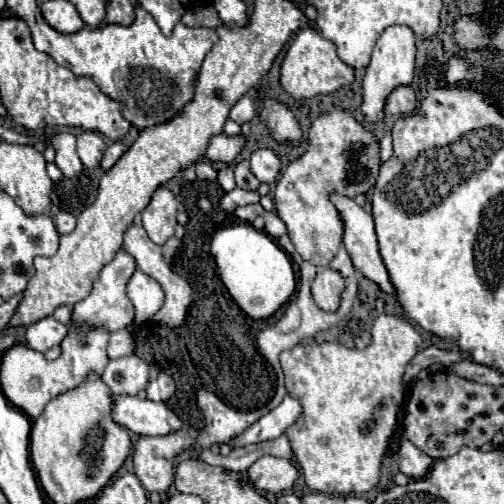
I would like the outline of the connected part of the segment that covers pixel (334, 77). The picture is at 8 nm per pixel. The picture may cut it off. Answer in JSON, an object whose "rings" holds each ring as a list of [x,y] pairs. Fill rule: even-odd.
{"rings":[[[303,28],[293,36],[281,66],[281,86],[293,98],[313,98],[317,94],[331,94],[341,86],[351,84],[353,80],[355,80],[353,68],[339,58],[337,46],[331,40],[325,40],[313,28]]]}

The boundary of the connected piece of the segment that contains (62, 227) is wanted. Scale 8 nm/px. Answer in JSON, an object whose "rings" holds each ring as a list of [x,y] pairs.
{"rings":[[[61,210],[57,216],[55,216],[55,226],[57,226],[57,232],[59,234],[69,234],[73,228],[75,228],[75,216]]]}

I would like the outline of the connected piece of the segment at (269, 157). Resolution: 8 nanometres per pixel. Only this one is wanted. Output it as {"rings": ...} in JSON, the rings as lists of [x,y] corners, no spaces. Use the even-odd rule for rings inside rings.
{"rings":[[[267,148],[255,150],[249,158],[249,164],[251,164],[251,172],[255,174],[255,178],[259,182],[267,182],[267,184],[273,184],[279,176],[279,170],[281,170],[279,158]]]}

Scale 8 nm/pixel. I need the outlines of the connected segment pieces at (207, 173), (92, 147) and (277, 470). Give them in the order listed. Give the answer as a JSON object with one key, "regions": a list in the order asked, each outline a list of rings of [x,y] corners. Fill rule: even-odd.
{"regions":[[[[197,160],[195,162],[195,172],[197,172],[199,180],[217,180],[217,172],[213,170],[211,162],[207,162],[207,160]]],[[[83,132],[83,134],[77,136],[77,152],[79,152],[81,164],[87,170],[97,170],[99,168],[99,162],[103,158],[105,148],[107,146],[105,146],[101,134],[97,134],[97,132]]],[[[261,456],[247,468],[247,482],[259,490],[267,492],[281,492],[289,490],[297,480],[297,470],[291,460],[275,458],[275,456]]]]}

